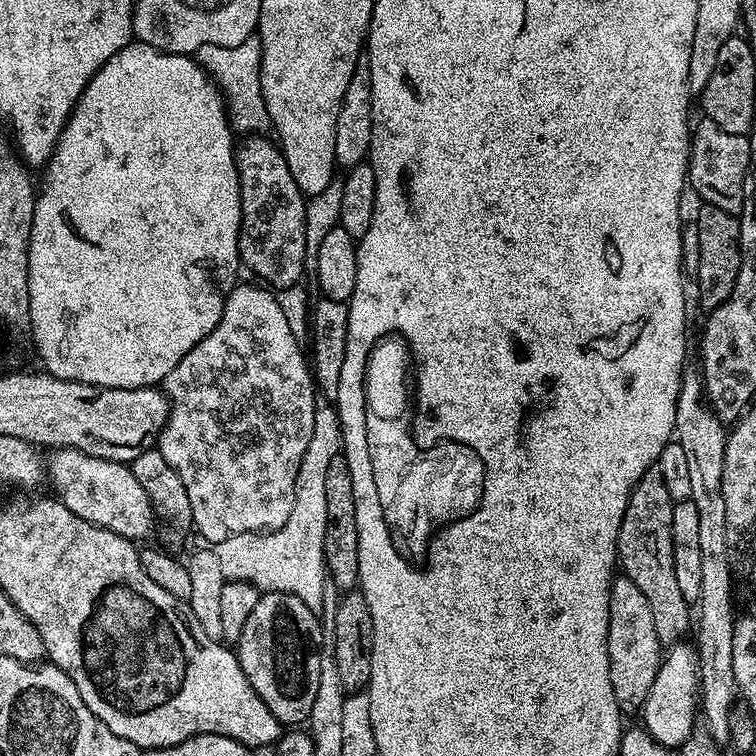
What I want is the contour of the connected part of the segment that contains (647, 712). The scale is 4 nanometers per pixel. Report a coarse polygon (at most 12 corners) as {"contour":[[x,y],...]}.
{"contour":[[672,648],[642,701],[644,731],[679,749],[698,712],[698,664]]}

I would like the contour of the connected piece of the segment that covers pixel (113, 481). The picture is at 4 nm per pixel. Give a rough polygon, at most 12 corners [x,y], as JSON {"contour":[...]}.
{"contour":[[53,448],[46,480],[78,518],[133,542],[154,509],[131,467]]}

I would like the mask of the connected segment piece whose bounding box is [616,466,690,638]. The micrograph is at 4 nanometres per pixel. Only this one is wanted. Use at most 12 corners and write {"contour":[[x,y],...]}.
{"contour":[[659,467],[632,488],[619,567],[662,638],[687,630],[674,578],[673,503]]}

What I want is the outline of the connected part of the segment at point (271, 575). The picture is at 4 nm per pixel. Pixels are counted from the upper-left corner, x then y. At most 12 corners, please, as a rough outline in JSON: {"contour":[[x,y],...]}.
{"contour":[[317,403],[294,510],[214,551],[225,581],[324,607],[335,403]]}

